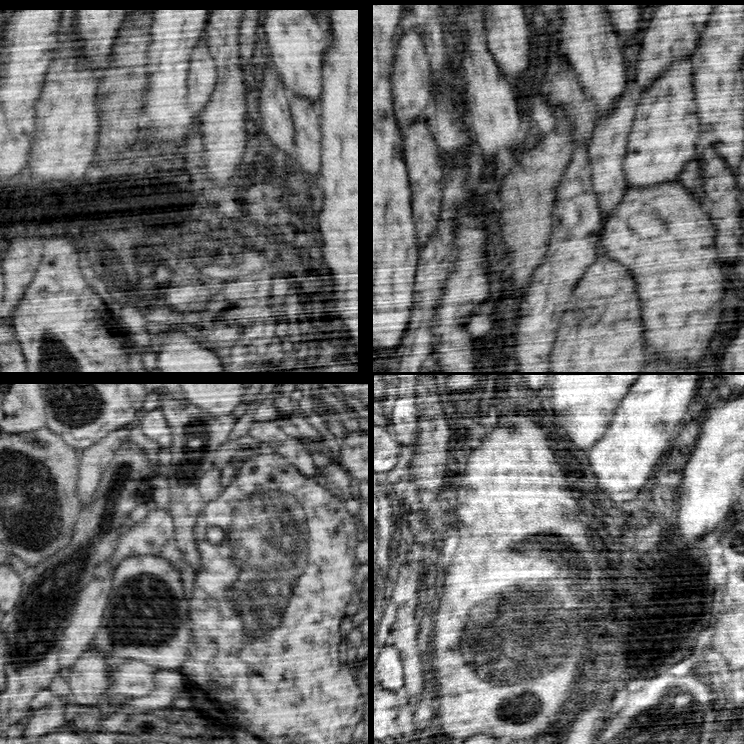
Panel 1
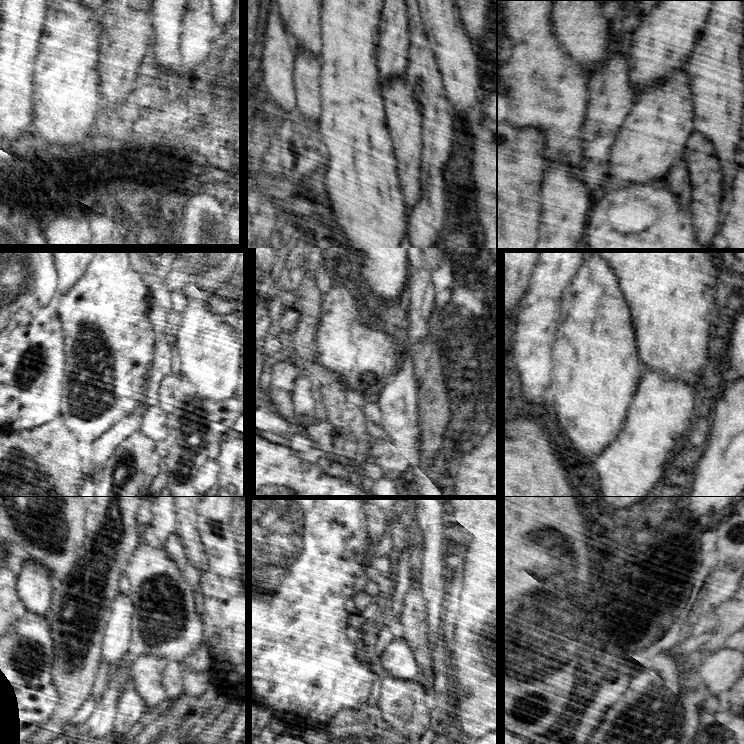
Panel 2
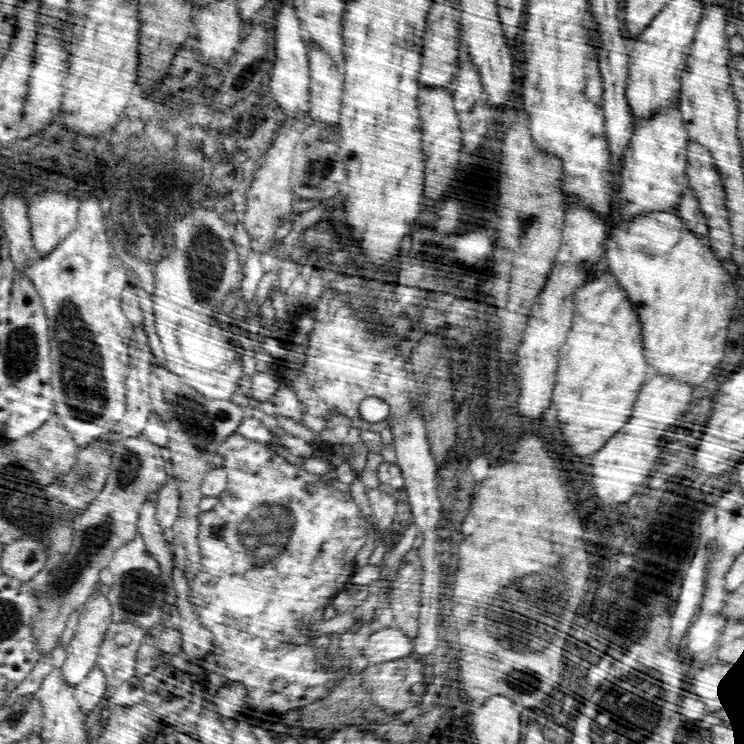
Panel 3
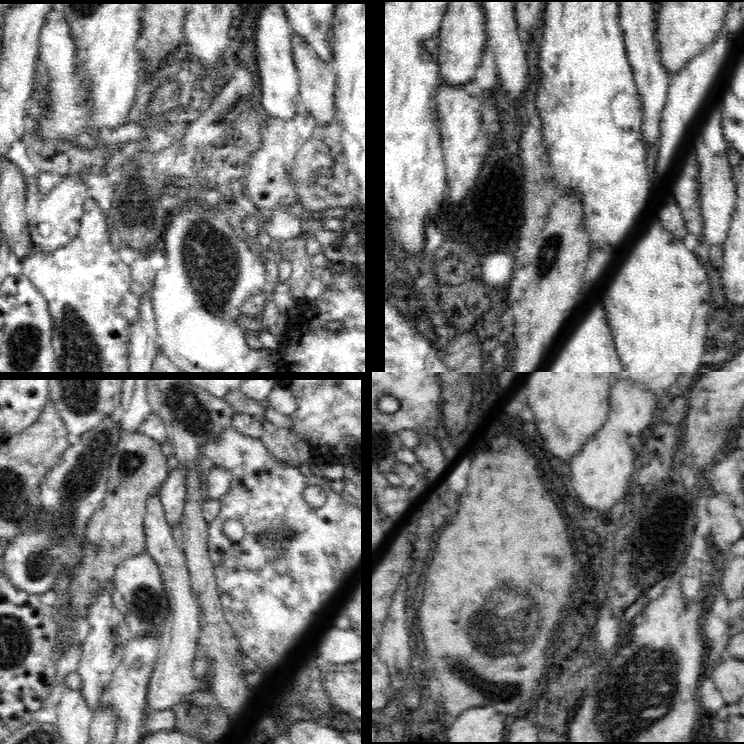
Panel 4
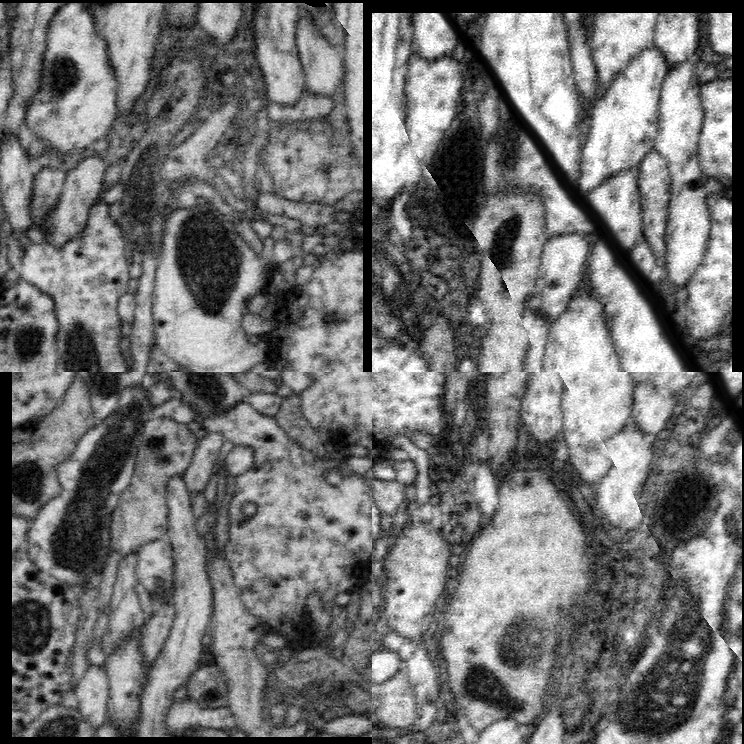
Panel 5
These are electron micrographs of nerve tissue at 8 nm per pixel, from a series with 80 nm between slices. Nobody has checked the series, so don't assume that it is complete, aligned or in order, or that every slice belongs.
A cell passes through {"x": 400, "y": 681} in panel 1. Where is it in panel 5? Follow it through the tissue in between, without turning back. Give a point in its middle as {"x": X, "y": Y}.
{"x": 375, "y": 668}

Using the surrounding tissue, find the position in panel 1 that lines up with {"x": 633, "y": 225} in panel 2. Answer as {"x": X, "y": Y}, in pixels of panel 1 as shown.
{"x": 649, "y": 238}

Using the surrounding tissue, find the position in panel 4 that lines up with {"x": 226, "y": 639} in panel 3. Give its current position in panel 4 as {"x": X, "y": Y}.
{"x": 258, "y": 661}

